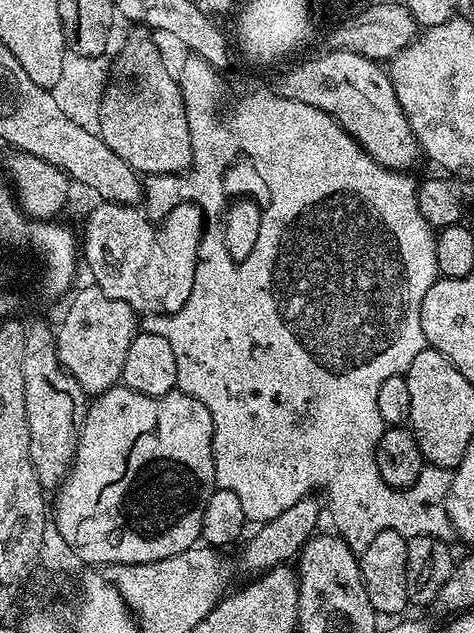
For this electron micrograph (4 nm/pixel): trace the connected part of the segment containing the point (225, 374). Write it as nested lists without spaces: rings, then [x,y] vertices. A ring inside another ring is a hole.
[[[189,58],[184,69],[178,72],[180,89],[184,95],[186,118],[190,126],[192,152],[198,152],[202,158],[210,156],[226,156],[226,128],[228,128],[228,184],[232,184],[232,193],[236,198],[244,198],[251,204],[258,205],[255,211],[259,220],[256,243],[256,268],[252,272],[232,272],[228,269],[228,296],[214,294],[212,290],[191,290],[190,298],[182,310],[171,314],[148,314],[143,317],[143,331],[158,334],[170,342],[174,350],[174,362],[178,362],[178,378],[176,388],[187,396],[198,398],[206,410],[212,415],[212,453],[216,467],[216,488],[225,488],[238,494],[242,502],[242,510],[253,525],[259,526],[269,520],[278,518],[285,510],[290,510],[299,500],[311,496],[317,490],[324,488],[328,495],[326,508],[332,511],[336,519],[335,531],[348,543],[354,553],[362,553],[370,542],[382,530],[398,530],[405,538],[414,536],[437,536],[448,542],[453,539],[452,523],[448,517],[446,498],[452,485],[452,472],[446,468],[435,469],[436,480],[421,478],[409,488],[390,488],[382,482],[382,474],[378,474],[376,447],[380,441],[382,425],[378,414],[378,386],[391,376],[404,376],[410,362],[418,358],[418,354],[426,347],[420,321],[422,298],[426,298],[426,290],[438,279],[436,270],[436,232],[422,218],[422,210],[418,210],[416,190],[417,181],[411,180],[407,171],[396,171],[384,168],[370,153],[360,145],[354,136],[349,135],[340,127],[339,121],[326,112],[312,111],[301,104],[292,104],[284,100],[249,99],[237,105],[237,109],[224,108],[224,77],[219,71],[199,58]]]

